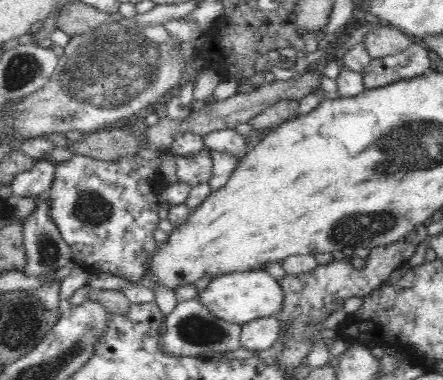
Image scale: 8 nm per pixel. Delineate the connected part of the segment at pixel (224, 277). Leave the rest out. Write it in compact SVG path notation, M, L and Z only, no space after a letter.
M262 269L218 275L197 296L214 316L241 325L278 314L283 309L284 302L284 293L277 278Z

